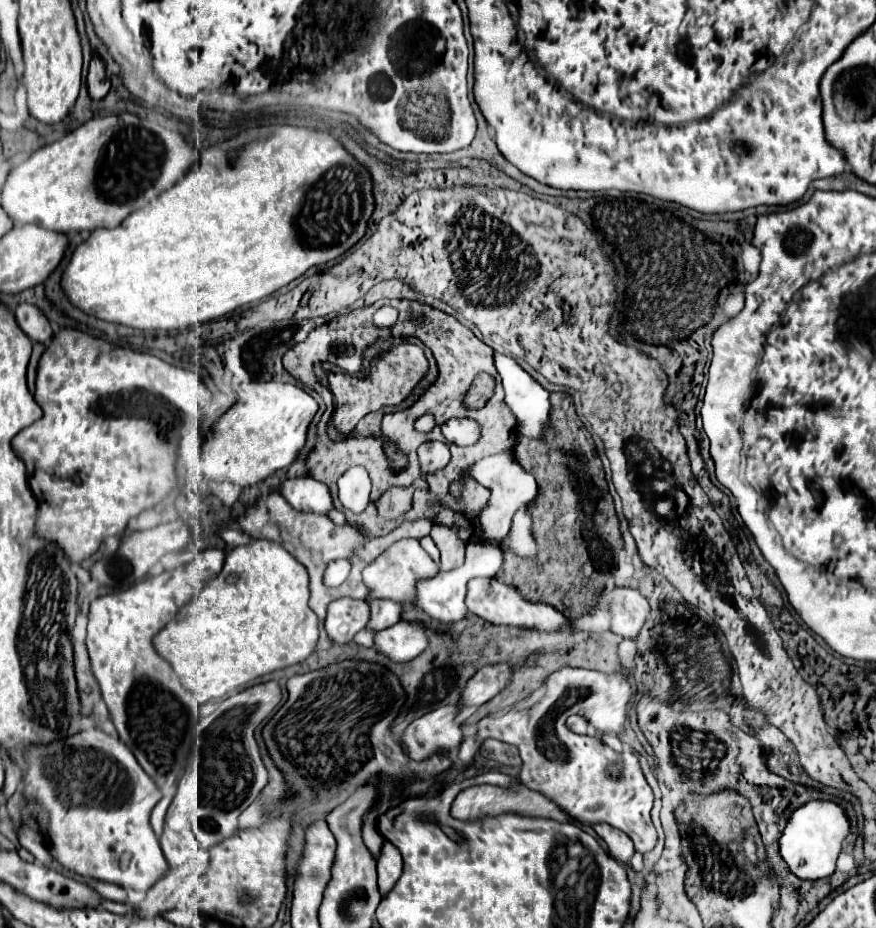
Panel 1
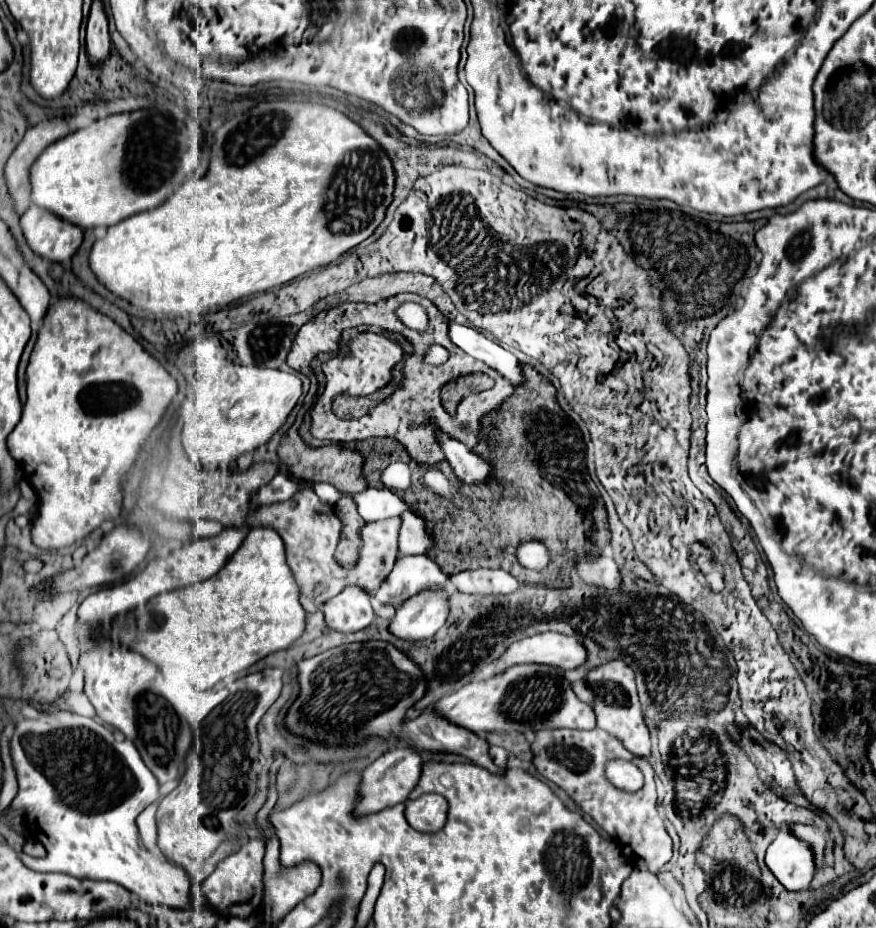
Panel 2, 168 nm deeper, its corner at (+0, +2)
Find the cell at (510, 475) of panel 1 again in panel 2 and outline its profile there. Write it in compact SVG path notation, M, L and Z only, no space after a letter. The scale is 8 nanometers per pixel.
M435 431L435 437L439 441L441 451L445 453L445 459L451 463L455 477L461 483L473 485L473 483L487 483L491 473L495 471L495 467L481 459L479 455L475 455L473 451L469 451L461 441L449 437L443 431Z

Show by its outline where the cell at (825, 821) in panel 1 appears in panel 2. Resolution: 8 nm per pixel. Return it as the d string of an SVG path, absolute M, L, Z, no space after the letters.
M781 831L767 847L765 865L787 891L809 889L815 871L811 847L787 831Z

